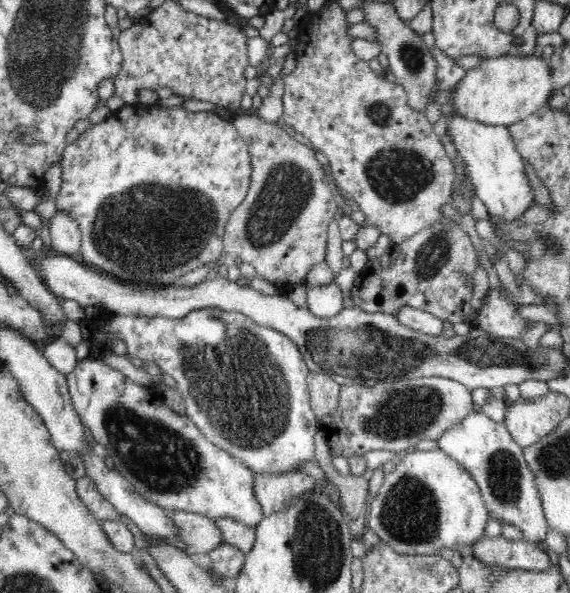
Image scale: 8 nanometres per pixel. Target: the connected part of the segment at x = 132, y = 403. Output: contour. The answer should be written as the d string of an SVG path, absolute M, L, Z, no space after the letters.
M93 356L79 359L77 365L65 376L66 381L68 381L72 405L78 412L84 427L87 429L90 439L97 444L104 445L107 448L107 457L112 460L114 470L123 478L130 481L130 484L134 486L134 490L138 492L138 494L142 495L142 497L146 498L146 500L162 507L164 510L182 510L184 512L196 513L207 516L212 521L220 517L230 517L237 522L246 524L247 526L258 528L258 524L262 522L261 520L263 519L265 512L263 511L261 503L258 502L257 496L254 492L253 471L244 466L243 463L240 460L237 460L232 454L226 453L226 450L216 446L212 442L209 442L190 417L180 416L179 413L173 412L170 408L168 408L168 406L164 405L160 401L152 402L152 394L147 388L135 381L130 380L130 378L126 377L120 370L106 365L102 362L102 360L94 358Z

